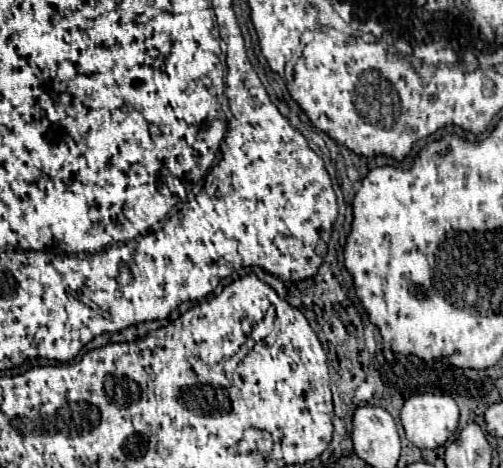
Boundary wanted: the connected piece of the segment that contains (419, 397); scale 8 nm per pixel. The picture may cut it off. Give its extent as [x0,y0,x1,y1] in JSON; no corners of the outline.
[400,394,458,448]

